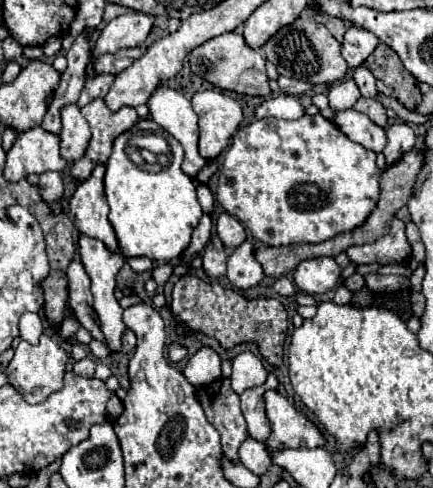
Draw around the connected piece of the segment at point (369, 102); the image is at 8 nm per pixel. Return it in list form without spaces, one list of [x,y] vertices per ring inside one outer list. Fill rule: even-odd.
[[[361,97],[361,99],[355,103],[353,109],[369,115],[369,119],[371,119],[375,125],[379,125],[379,127],[385,127],[385,125],[387,125],[385,107],[383,107],[377,99],[365,99],[365,97]]]

